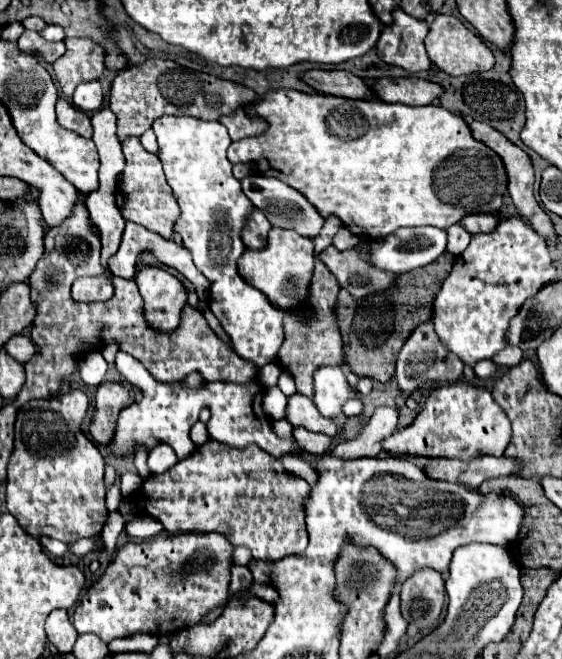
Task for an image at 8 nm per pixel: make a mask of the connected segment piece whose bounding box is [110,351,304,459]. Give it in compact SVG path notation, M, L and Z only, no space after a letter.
M124 351L116 353L116 369L128 383L138 387L144 395L142 401L132 403L118 417L114 443L110 447L110 453L116 457L124 457L128 451L132 453L136 445L146 445L148 449L152 449L158 443L168 443L176 451L178 459L186 459L196 449L194 443L188 439L190 427L198 421L200 411L206 407L210 409L210 419L206 423L208 437L218 443L224 443L228 447L246 447L254 443L276 459L284 455L300 455L304 451L296 443L296 439L282 439L274 433L272 429L274 423L262 409L262 397L266 389L256 379L242 385L214 381L214 383L202 383L200 387L192 389L182 381L174 383L156 381L138 359L134 359L132 355L124 355Z

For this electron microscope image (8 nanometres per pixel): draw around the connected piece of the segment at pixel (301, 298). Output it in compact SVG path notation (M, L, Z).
M272 227L266 237L264 249L250 249L246 247L240 259L236 261L238 275L262 291L272 307L278 307L280 311L302 311L308 305L308 291L314 271L314 243L312 239L292 231L292 229L280 229Z

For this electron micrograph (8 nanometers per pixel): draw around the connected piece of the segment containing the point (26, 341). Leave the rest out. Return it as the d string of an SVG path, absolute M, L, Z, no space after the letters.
M14 335L6 345L4 349L8 351L8 355L12 355L18 363L28 363L32 359L32 355L36 353L36 347L32 343L30 337L26 335Z

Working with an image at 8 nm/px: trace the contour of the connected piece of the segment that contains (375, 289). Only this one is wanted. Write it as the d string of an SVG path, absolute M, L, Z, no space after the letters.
M328 247L320 255L326 267L336 275L342 289L346 289L352 297L364 299L366 295L382 293L394 287L398 275L374 267L368 259L360 255L360 247L338 251L336 247Z

